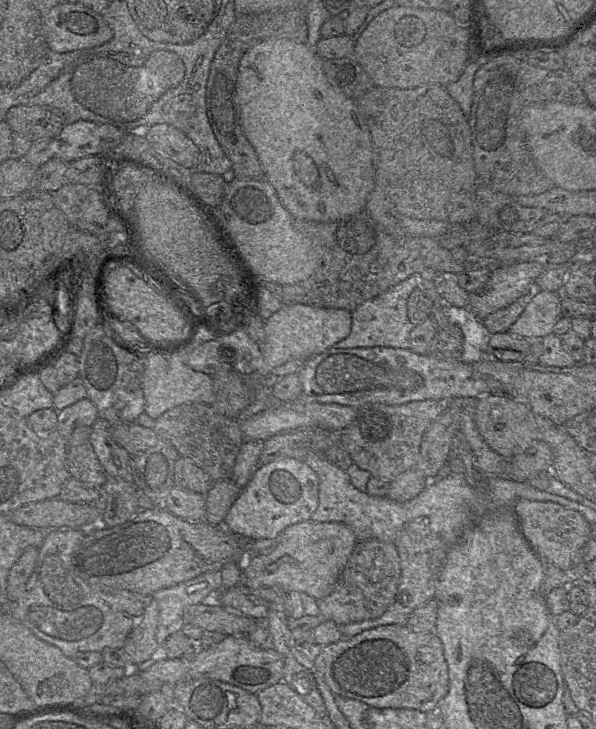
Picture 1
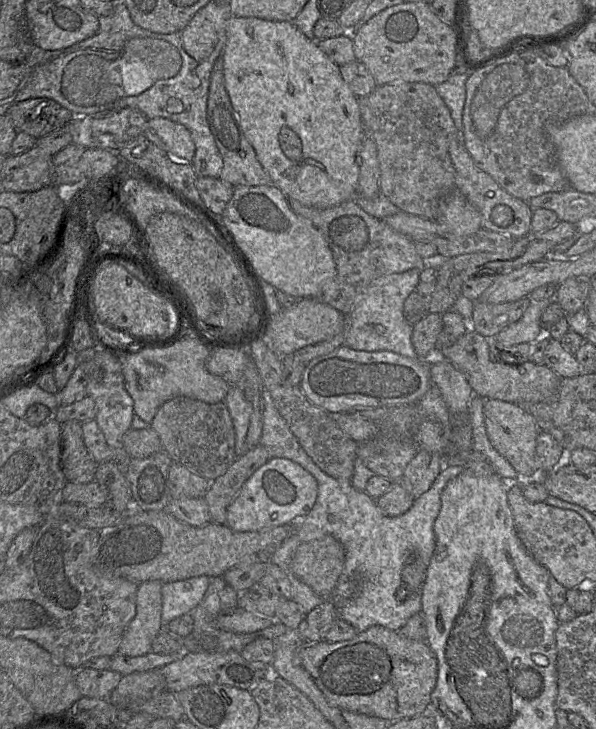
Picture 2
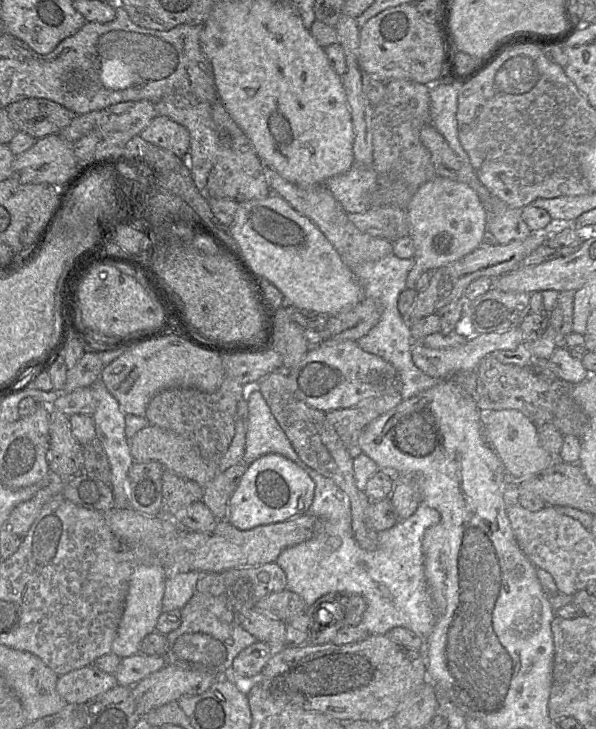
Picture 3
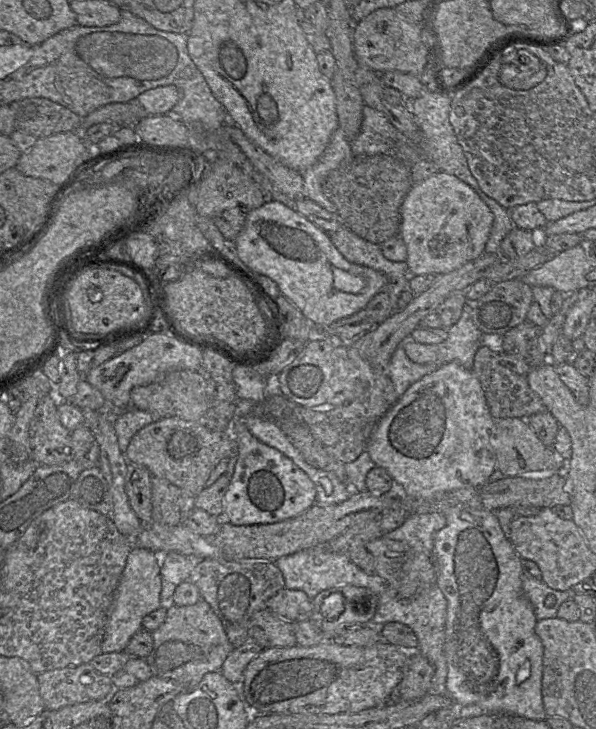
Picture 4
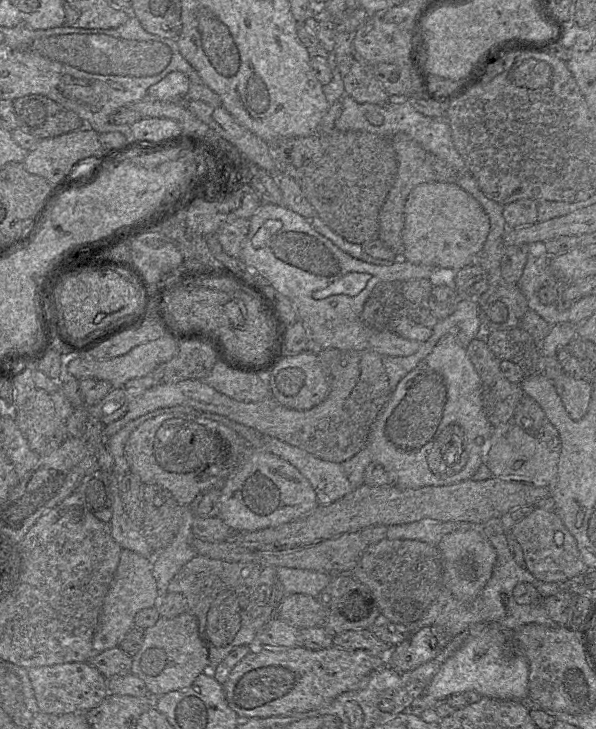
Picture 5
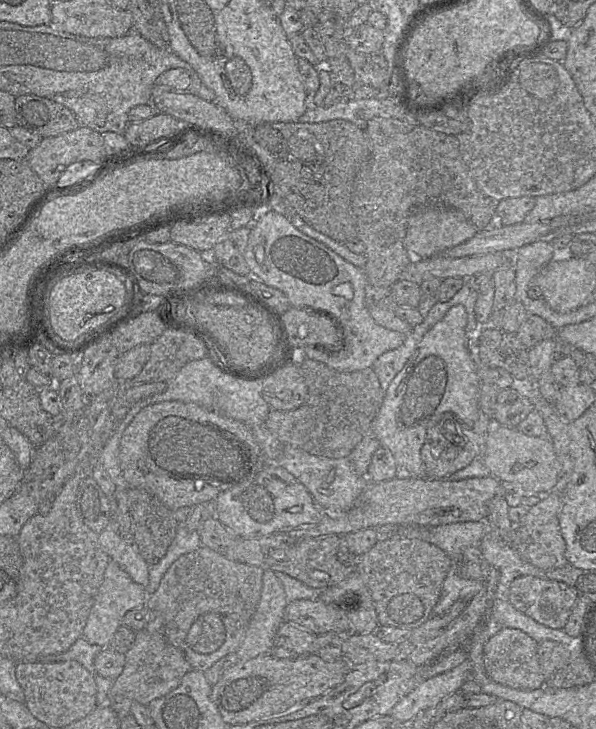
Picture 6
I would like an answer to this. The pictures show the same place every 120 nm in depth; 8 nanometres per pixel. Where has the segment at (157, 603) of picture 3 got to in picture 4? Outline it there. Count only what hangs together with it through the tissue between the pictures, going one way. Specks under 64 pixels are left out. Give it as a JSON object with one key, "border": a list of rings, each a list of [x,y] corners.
{"border":[[[133,547],[129,552],[107,615],[102,653],[125,652],[130,638],[143,629],[143,617],[161,606],[160,562],[158,554],[147,549]]]}

